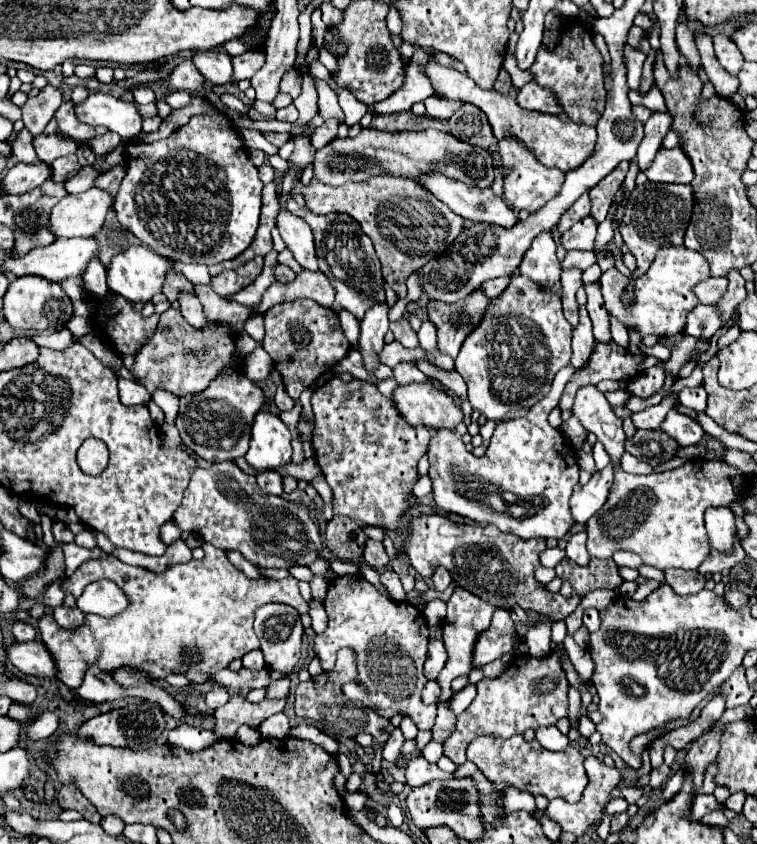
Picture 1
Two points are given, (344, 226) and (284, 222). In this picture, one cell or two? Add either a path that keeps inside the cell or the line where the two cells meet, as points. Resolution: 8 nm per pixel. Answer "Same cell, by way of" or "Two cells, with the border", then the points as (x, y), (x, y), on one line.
Two cells, with the border (287, 209), (291, 214), (304, 220), (308, 227), (311, 227), (319, 271)

